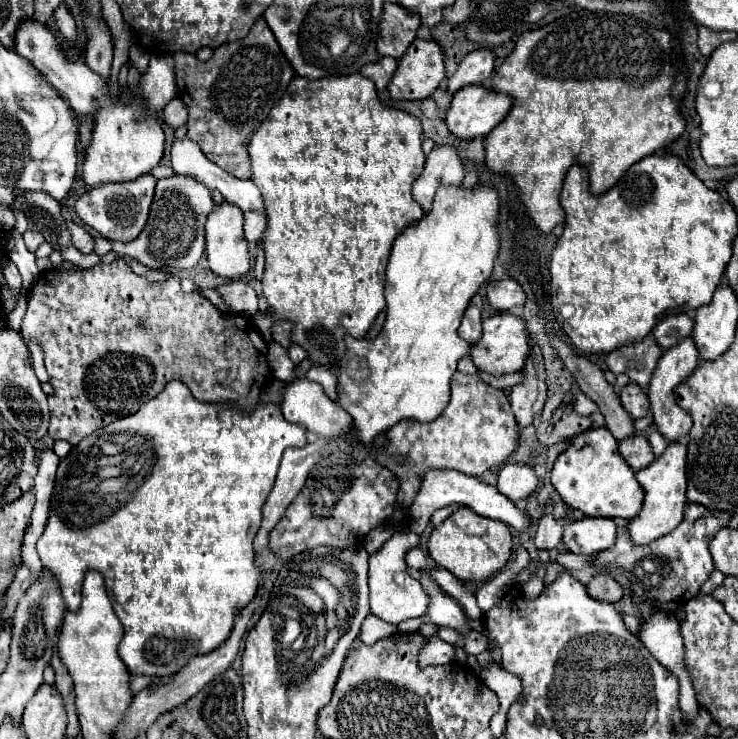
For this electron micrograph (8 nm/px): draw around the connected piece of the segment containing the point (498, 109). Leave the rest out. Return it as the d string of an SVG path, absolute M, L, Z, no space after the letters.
M465 86L453 96L451 108L445 114L445 122L447 122L449 130L459 138L487 136L509 114L511 106L513 106L513 98L509 94L493 92L485 86Z

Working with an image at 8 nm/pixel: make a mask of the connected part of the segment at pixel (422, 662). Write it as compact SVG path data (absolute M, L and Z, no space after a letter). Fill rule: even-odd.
M437 636L427 638L425 646L419 650L419 666L427 668L427 666L439 666L439 664L447 664L451 660L455 660L455 650L451 644L443 642Z

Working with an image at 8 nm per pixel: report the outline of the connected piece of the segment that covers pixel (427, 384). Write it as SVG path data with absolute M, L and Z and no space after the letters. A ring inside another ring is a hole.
M439 186L431 212L419 222L407 226L405 232L397 236L387 264L387 320L383 332L375 340L357 340L345 336L347 352L341 360L339 372L341 408L355 420L357 436L363 444L373 442L379 432L389 430L397 420L435 420L445 410L445 404L449 404L451 378L457 370L457 362L471 356L471 344L459 338L457 328L471 298L493 272L499 254L497 224L499 194L495 186Z

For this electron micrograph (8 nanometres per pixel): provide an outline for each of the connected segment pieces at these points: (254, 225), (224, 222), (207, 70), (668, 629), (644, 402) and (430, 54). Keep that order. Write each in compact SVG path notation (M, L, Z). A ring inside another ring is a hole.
M245 212L245 240L249 242L251 250L255 250L255 244L263 238L267 226L267 218L261 216L261 212Z
M227 202L215 206L215 210L209 214L209 220L205 226L205 240L207 240L209 268L217 276L239 278L251 268L249 248L247 248L247 242L243 240L243 212L241 212L241 208L227 204Z
M259 18L245 38L221 44L207 62L189 52L175 52L173 58L177 96L189 108L187 138L197 142L203 154L225 172L243 180L251 178L247 144L295 76L267 22Z
M657 610L653 618L643 622L639 638L645 644L645 648L649 648L649 652L655 656L655 660L659 660L659 664L663 664L673 676L677 676L679 690L681 690L679 704L687 714L687 718L697 714L699 704L695 700L695 688L687 672L685 644L675 614Z
M629 382L625 388L621 388L619 392L619 398L621 398L621 404L623 408L633 416L633 418L643 418L649 414L649 398L647 394L643 392L643 388L639 384L633 384Z
M417 38L399 60L387 90L395 100L429 98L445 78L443 52L433 40Z

